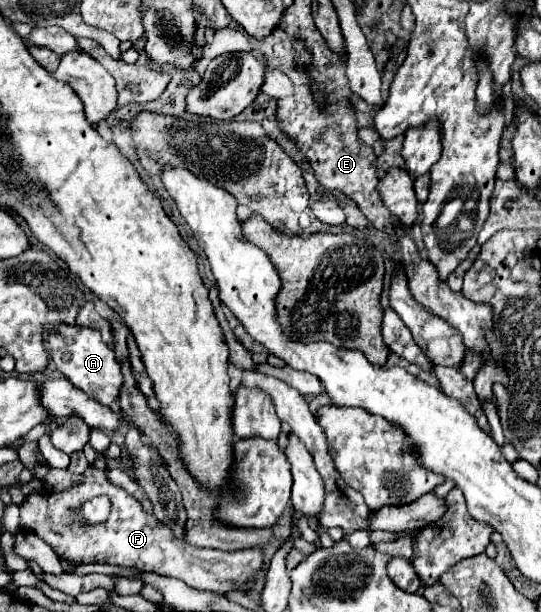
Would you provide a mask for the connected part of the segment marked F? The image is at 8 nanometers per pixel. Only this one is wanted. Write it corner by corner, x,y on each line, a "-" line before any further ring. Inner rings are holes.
89,467
85,471
87,481
83,485
71,487
63,493
39,493
27,497
21,503
21,525
27,531
37,533
59,557
65,557
75,563
109,563
109,565
123,565
123,567
137,567
139,571
153,571
159,575
169,575
183,579
189,587
195,589
209,589
221,593
221,581
225,587
229,583
237,583
241,591
247,579
255,577
263,565
263,551
259,547
245,549
245,551
221,551
221,549
201,549
193,547
173,535
165,523
155,519
151,513
145,513
141,503
127,495
123,489
111,485
107,481
107,471
97,471
-
95,495
107,495
111,499
111,515
105,523
97,527
69,527
65,523
65,515
69,515
69,507
79,507
85,499

